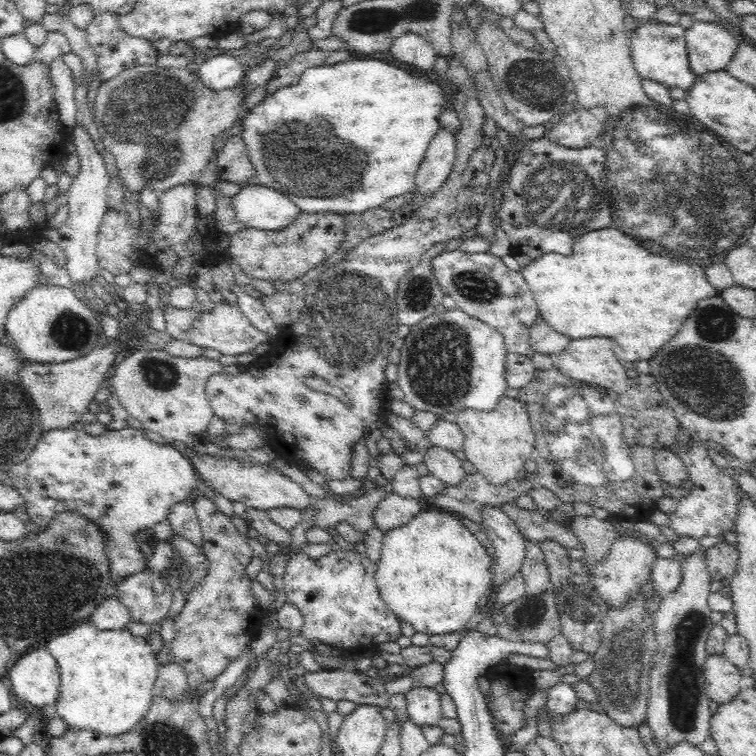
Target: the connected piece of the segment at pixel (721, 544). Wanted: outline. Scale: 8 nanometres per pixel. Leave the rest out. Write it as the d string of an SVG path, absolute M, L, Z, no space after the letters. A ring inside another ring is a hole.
M718 541L705 552L705 561L708 563L711 580L731 579L739 561L737 543L733 545L725 541Z

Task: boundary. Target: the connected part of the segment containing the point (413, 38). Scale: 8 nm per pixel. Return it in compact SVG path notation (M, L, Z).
M415 33L402 34L391 43L388 50L393 58L420 74L433 70L436 62L437 52L424 38Z

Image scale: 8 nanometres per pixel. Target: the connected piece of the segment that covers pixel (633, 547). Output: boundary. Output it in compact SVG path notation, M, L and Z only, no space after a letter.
M618 535L604 560L591 570L595 591L609 606L620 608L622 604L628 602L628 596L639 591L640 586L646 582L646 577L651 573L656 556L654 546L643 544L635 536Z

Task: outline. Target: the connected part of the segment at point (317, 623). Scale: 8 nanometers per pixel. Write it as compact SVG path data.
M338 548L318 559L311 559L300 552L289 559L283 574L283 590L287 602L302 613L304 624L298 633L309 642L313 655L342 660L346 658L346 654L356 655L373 651L380 644L395 641L401 635L400 619L381 597L375 579L376 569L377 565L373 564L366 554L356 553L352 548Z

